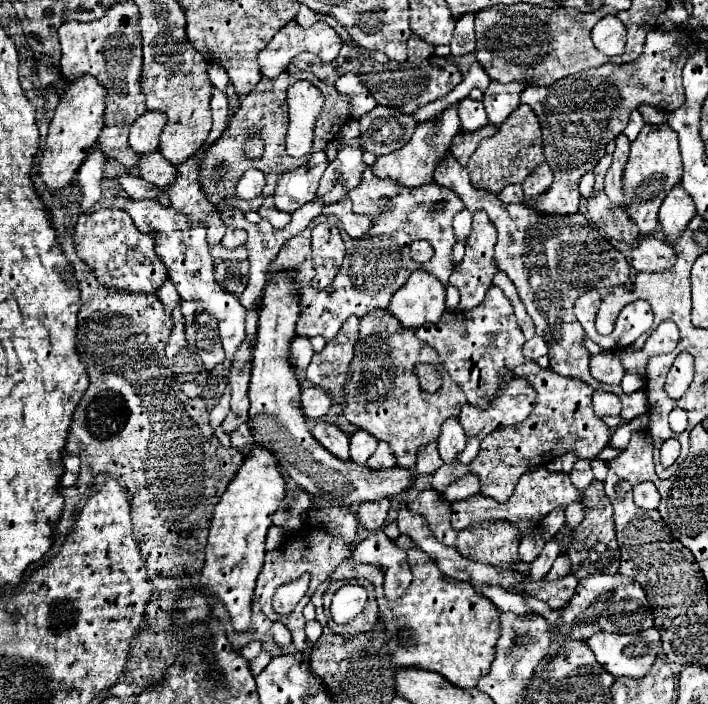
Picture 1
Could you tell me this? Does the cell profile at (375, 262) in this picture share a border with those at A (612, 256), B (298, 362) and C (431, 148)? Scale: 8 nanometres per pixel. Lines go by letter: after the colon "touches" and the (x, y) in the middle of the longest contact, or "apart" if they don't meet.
A: touches (451, 190)
B: touches (303, 335)
C: touches (398, 181)

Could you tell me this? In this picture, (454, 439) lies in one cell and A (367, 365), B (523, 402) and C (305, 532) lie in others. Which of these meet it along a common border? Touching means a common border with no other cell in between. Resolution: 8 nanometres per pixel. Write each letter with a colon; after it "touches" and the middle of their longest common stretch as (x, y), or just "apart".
A: touches (442, 426)
B: touches (462, 429)
C: apart

